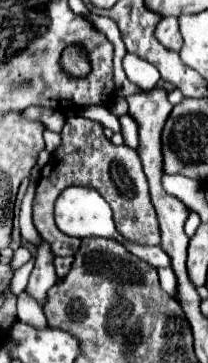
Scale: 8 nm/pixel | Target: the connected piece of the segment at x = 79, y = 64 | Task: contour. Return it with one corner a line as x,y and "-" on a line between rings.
74,47
66,49
66,57
62,57
62,65
66,65
66,69
70,69
70,73
74,73
76,77
82,77
82,73
90,71
84,51
74,49

